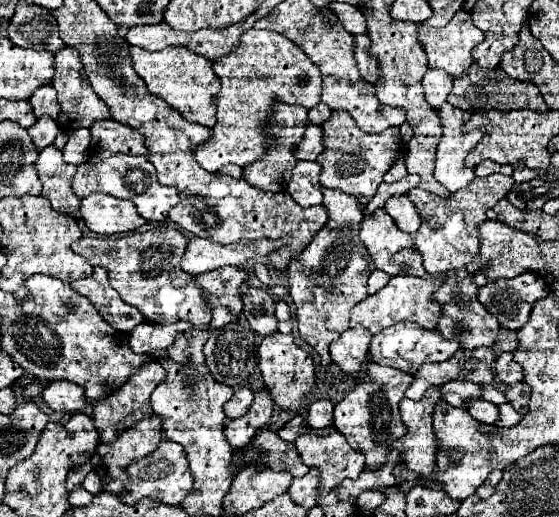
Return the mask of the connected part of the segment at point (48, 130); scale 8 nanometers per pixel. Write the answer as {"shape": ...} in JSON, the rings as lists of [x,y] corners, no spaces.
{"shape":[[[41,116],[41,118],[33,124],[33,128],[27,130],[27,132],[29,132],[29,136],[31,136],[37,152],[41,152],[41,150],[47,148],[49,144],[53,144],[57,130],[59,130],[59,128],[57,128],[57,122],[55,122],[55,120],[51,120],[49,116]]]}

